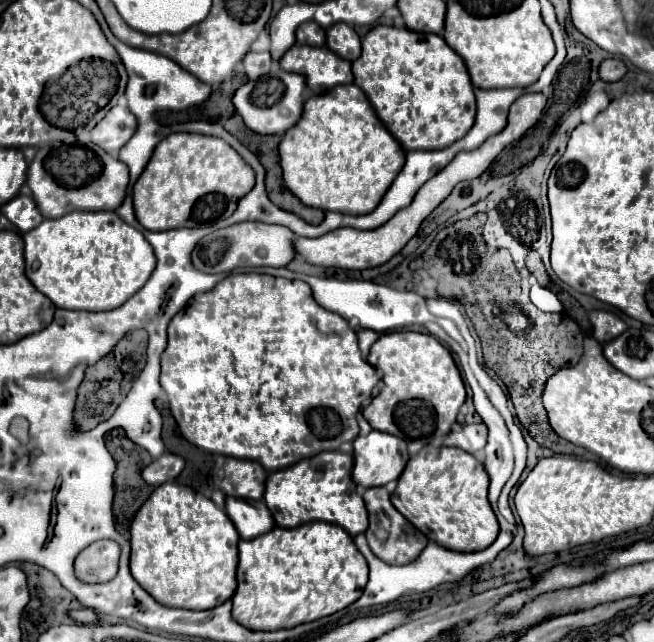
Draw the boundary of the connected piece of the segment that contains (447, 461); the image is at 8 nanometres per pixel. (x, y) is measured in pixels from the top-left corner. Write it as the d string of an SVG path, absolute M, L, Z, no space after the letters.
M427 445L409 459L397 479L391 503L431 541L453 551L481 551L489 547L499 533L495 513L487 501L487 487L489 477L485 467L471 453L457 447L435 449Z

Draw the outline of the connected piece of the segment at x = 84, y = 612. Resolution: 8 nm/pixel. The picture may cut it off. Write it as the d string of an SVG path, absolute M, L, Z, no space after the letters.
M77 609L77 611L69 611L67 615L69 615L73 621L77 621L77 623L85 623L85 625L99 623L99 621L97 621L97 615L93 613L93 609Z

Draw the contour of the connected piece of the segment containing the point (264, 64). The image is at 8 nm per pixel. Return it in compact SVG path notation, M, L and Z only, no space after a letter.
M249 51L243 59L243 65L245 65L245 73L249 79L259 79L263 73L269 73L271 69L271 55L269 51Z

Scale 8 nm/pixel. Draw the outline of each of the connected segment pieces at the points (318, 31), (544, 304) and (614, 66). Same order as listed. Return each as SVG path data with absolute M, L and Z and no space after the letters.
M301 23L297 27L297 43L323 47L325 45L325 29L319 27L317 23Z
M533 283L533 287L531 287L531 301L541 311L563 311L563 305L557 299L557 295L551 293L549 289L541 287L539 283Z
M605 59L599 65L601 81L619 81L627 73L627 67L621 59Z

